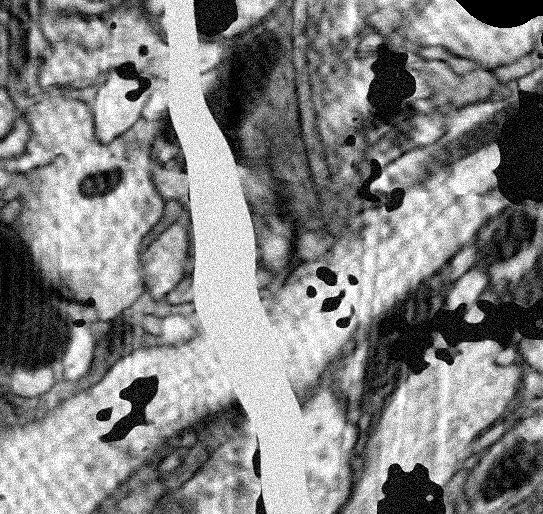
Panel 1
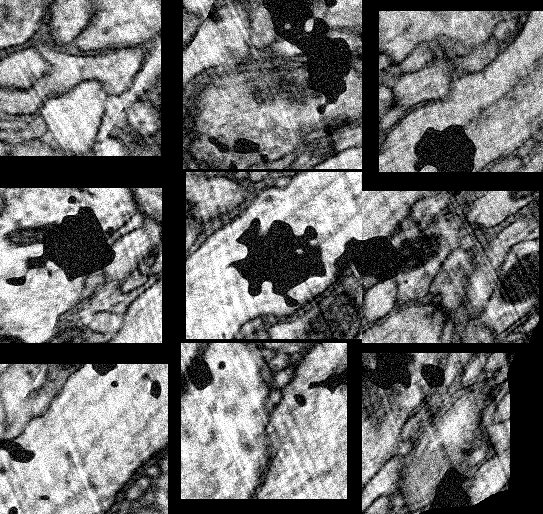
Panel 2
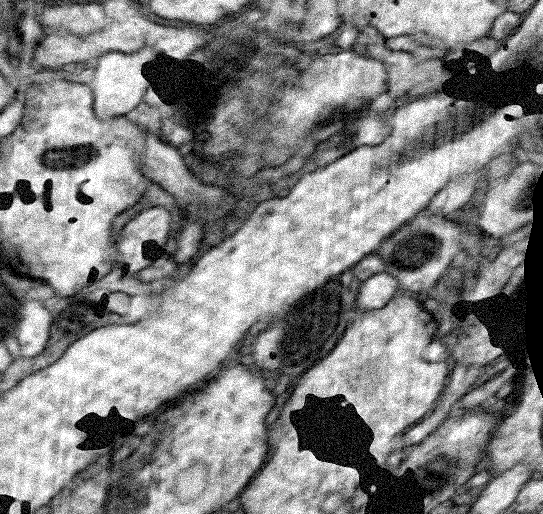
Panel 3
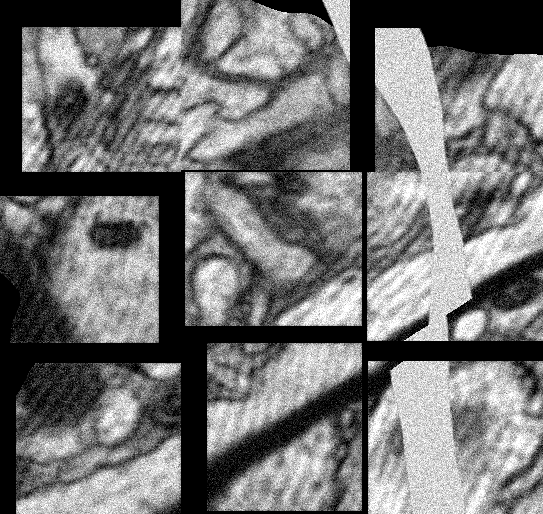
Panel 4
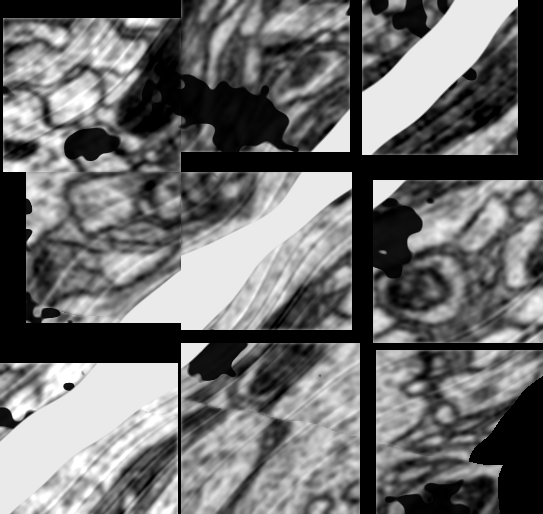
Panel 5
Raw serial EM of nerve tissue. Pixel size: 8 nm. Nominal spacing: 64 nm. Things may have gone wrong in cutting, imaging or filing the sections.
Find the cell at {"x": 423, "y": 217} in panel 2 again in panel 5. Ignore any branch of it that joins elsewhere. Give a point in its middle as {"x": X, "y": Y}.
{"x": 485, "y": 229}

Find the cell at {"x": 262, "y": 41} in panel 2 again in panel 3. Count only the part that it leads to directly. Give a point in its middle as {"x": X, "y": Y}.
{"x": 290, "y": 6}

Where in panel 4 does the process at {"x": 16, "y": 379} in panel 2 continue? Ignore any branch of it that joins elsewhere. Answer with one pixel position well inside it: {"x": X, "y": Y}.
{"x": 119, "y": 414}

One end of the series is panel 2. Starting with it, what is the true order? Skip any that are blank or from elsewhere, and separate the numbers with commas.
2, 4, 3, 1, 5

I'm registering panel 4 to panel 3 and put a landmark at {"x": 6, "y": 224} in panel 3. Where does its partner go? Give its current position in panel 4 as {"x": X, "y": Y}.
{"x": 65, "y": 305}

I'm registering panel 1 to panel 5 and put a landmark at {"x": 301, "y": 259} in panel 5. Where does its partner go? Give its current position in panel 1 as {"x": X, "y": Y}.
{"x": 421, "y": 247}

